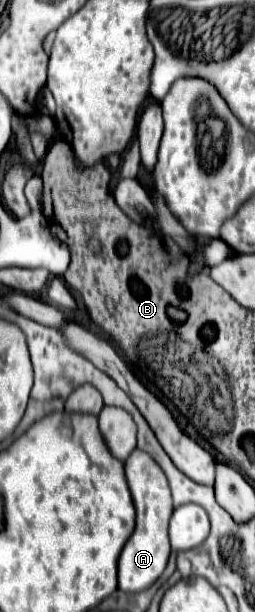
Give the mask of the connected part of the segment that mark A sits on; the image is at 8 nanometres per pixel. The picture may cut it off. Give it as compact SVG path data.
M134 449L124 463L126 479L132 491L132 499L136 505L136 529L132 537L126 541L120 561L118 561L118 587L128 593L138 593L148 589L166 569L168 555L170 555L170 541L168 541L168 521L174 511L170 487L166 481L164 471L146 455L144 451Z

